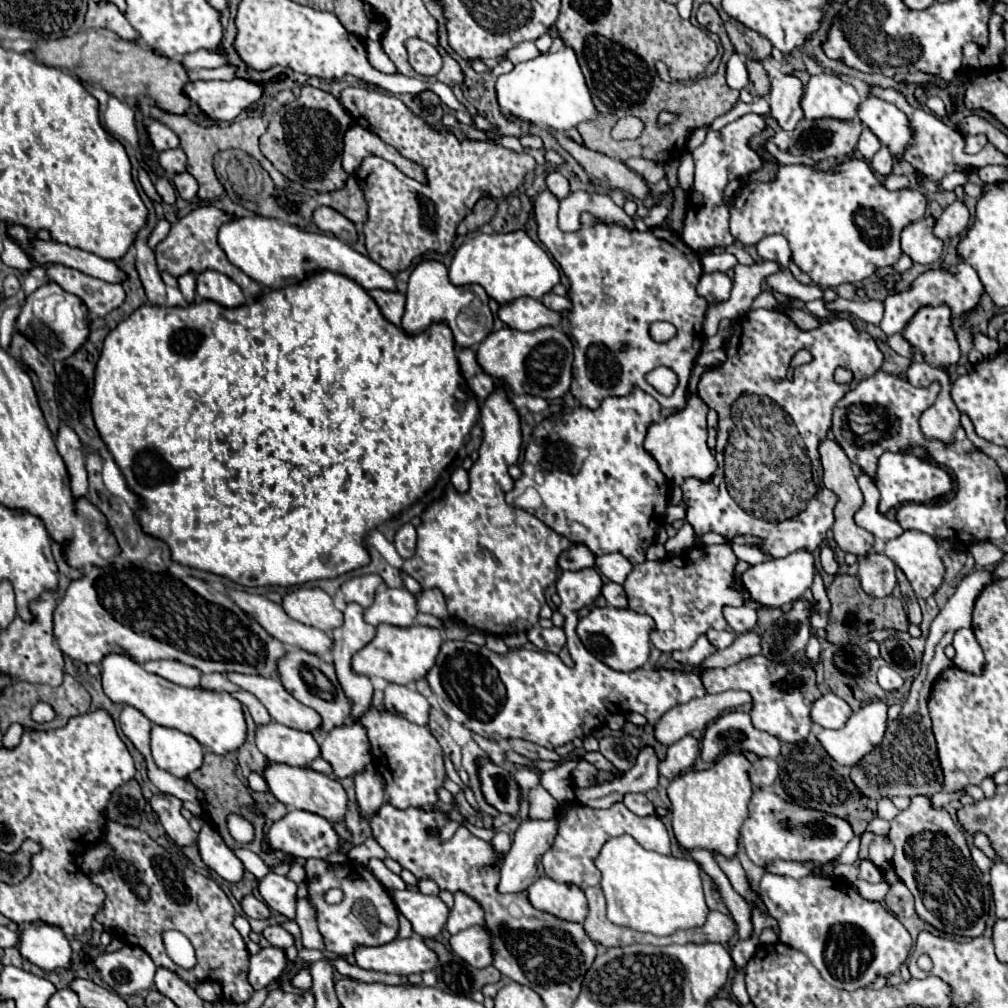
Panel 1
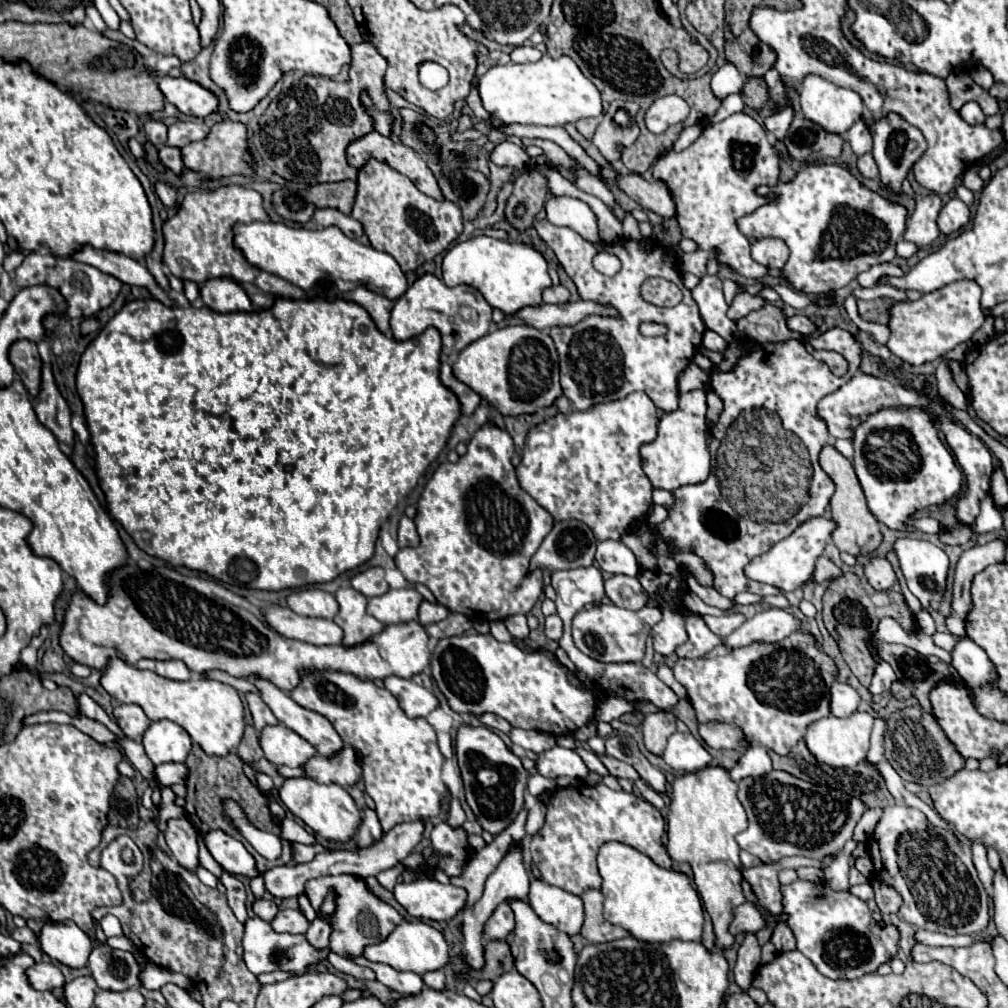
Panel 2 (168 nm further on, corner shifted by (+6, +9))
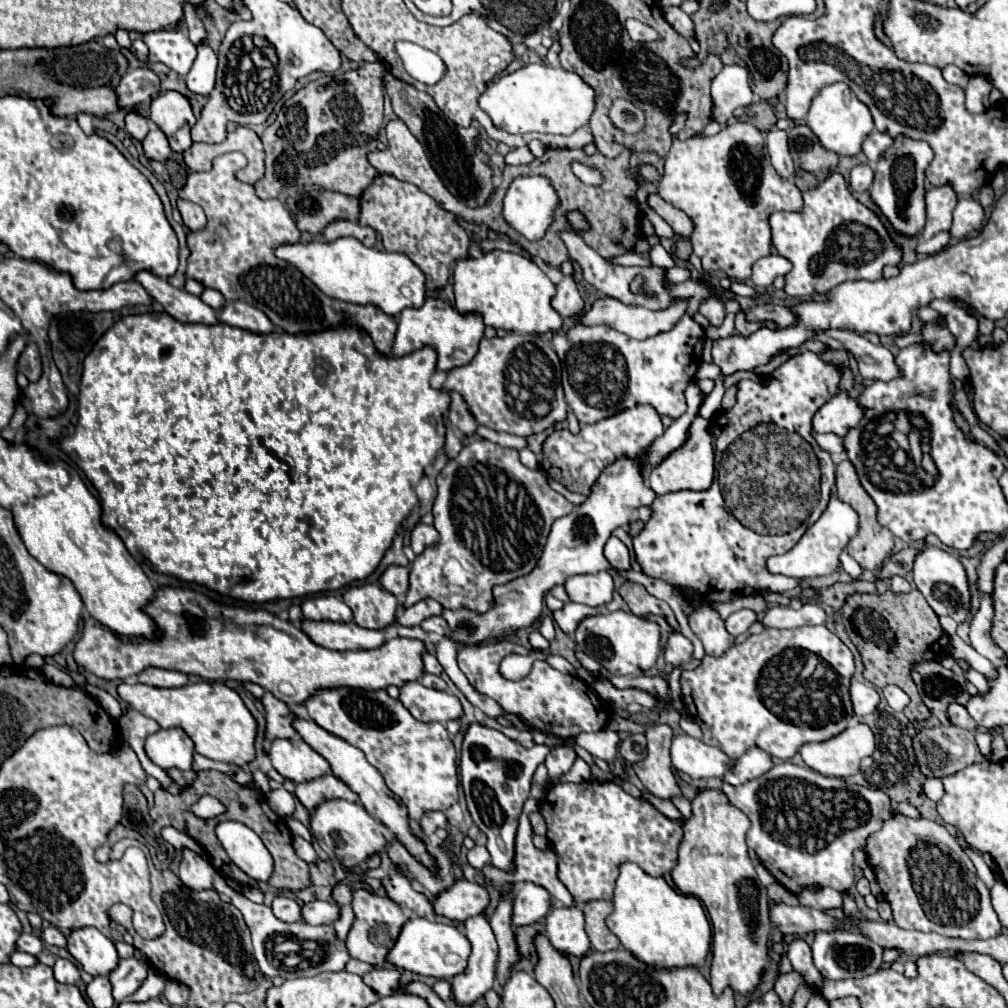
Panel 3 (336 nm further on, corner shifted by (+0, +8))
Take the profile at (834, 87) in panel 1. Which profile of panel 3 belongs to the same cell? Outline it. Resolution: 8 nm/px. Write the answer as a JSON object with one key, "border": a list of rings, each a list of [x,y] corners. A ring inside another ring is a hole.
{"border":[[[844,83],[828,85],[828,89],[822,89],[816,95],[816,99],[810,105],[806,125],[814,131],[814,135],[820,139],[820,145],[826,151],[846,157],[858,155],[862,151],[862,141],[874,131],[872,115],[868,113],[868,107],[860,105],[860,101],[856,101],[856,95]]]}

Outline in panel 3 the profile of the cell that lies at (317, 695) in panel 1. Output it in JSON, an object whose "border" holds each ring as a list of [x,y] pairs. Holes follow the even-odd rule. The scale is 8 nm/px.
{"border":[[[328,689],[312,695],[306,703],[310,719],[326,729],[328,733],[344,739],[346,743],[364,751],[368,763],[372,763],[384,777],[386,785],[394,795],[402,799],[408,807],[410,819],[420,819],[426,811],[446,811],[458,801],[458,771],[456,771],[456,749],[448,737],[448,731],[440,723],[422,723],[416,721],[410,711],[392,699],[384,689],[382,691],[364,691],[364,689]]]}

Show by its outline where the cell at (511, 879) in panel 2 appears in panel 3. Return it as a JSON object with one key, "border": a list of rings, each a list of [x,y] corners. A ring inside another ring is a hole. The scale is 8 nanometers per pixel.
{"border":[[[484,915],[466,919],[466,937],[472,943],[468,967],[452,979],[452,995],[460,1007],[472,1007],[492,989],[496,977],[496,939]]]}

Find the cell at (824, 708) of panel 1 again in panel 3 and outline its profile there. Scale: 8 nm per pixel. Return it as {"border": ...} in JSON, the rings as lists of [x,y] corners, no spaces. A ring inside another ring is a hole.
{"border":[[[854,681],[850,687],[850,695],[852,695],[852,705],[854,705],[854,713],[856,715],[866,715],[876,711],[878,703],[880,703],[880,695],[874,687],[864,685]]]}

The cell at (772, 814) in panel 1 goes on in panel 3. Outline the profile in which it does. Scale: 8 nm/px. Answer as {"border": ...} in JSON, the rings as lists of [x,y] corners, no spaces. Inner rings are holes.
{"border":[[[790,761],[778,763],[762,777],[738,787],[724,783],[720,791],[752,823],[746,835],[748,847],[756,851],[776,881],[794,895],[812,885],[832,887],[840,895],[850,893],[854,885],[854,873],[848,871],[850,853],[862,849],[866,837],[894,817],[894,805],[886,793],[824,777]]]}

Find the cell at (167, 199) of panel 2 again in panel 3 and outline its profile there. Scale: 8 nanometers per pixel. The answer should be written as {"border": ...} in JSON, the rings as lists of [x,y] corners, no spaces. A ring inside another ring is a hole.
{"border":[[[178,199],[178,211],[182,213],[182,219],[188,231],[202,231],[206,227],[206,215],[196,203]]]}

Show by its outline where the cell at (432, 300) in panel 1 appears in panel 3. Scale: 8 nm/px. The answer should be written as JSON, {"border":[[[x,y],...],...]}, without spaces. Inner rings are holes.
{"border":[[[426,299],[426,303],[420,309],[404,309],[400,313],[392,355],[402,357],[422,349],[424,345],[430,345],[438,353],[436,367],[440,371],[450,371],[454,367],[462,367],[472,361],[472,357],[478,353],[478,343],[482,335],[484,323],[480,321],[480,317],[476,317],[476,313],[460,315],[450,303],[442,299]]]}

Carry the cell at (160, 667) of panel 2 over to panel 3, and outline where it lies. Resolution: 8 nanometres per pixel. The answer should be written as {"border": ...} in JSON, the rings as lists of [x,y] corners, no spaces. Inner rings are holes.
{"border":[[[148,667],[138,675],[138,683],[152,685],[152,687],[184,687],[188,683],[188,677],[178,671]]]}

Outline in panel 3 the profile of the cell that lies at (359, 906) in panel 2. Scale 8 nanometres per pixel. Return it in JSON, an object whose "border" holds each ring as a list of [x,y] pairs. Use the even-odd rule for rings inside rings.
{"border":[[[366,889],[356,891],[354,897],[354,925],[348,933],[346,945],[350,951],[350,957],[366,961],[370,965],[386,965],[386,955],[388,951],[394,947],[402,925],[408,921],[408,917],[404,915],[402,907],[396,905],[394,901],[390,901],[388,897],[378,897],[372,895]]]}

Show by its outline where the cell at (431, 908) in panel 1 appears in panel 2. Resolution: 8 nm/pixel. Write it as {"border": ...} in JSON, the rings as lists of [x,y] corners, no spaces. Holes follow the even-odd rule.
{"border":[[[414,880],[414,882],[396,884],[394,896],[410,916],[420,918],[420,920],[444,922],[444,920],[454,918],[462,910],[464,900],[466,900],[466,890],[456,888],[452,884],[440,884],[438,880]]]}

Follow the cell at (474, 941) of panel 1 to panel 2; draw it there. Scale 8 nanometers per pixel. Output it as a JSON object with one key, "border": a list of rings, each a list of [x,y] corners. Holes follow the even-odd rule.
{"border":[[[502,902],[494,914],[484,924],[484,940],[504,940],[514,930],[514,914],[510,912],[508,902]]]}

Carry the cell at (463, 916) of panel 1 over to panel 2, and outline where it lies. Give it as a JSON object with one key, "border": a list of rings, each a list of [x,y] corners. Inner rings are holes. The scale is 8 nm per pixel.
{"border":[[[526,808],[516,816],[516,820],[502,830],[500,834],[494,836],[494,840],[476,852],[476,856],[470,860],[466,872],[458,878],[450,878],[450,884],[460,886],[468,892],[466,896],[466,904],[464,908],[472,908],[474,902],[478,900],[478,896],[482,896],[482,888],[486,878],[490,876],[490,872],[498,866],[498,862],[502,860],[502,856],[506,854],[506,848],[516,842],[522,844],[526,838],[526,830],[524,830],[524,822],[526,822]]]}

